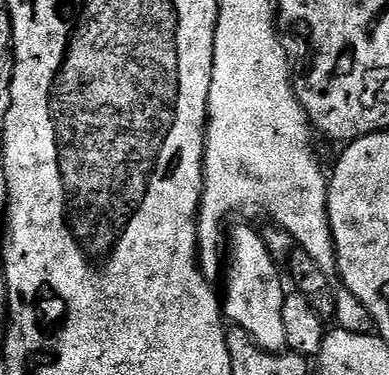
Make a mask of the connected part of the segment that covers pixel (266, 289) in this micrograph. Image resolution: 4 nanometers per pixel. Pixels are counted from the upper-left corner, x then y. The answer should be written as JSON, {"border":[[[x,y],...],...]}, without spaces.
{"border":[[[240,223],[236,230],[230,233],[230,252],[226,257],[226,281],[228,286],[222,289],[222,313],[235,328],[244,329],[252,342],[267,353],[282,353],[288,349],[286,326],[283,322],[283,307],[286,288],[280,282],[281,266],[272,258],[268,245],[259,232],[251,229],[251,224]]]}

